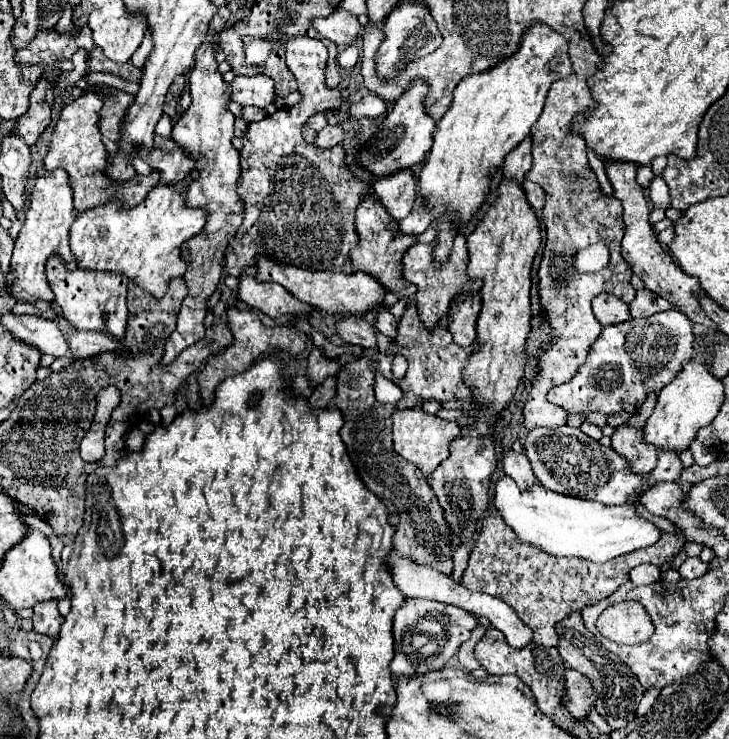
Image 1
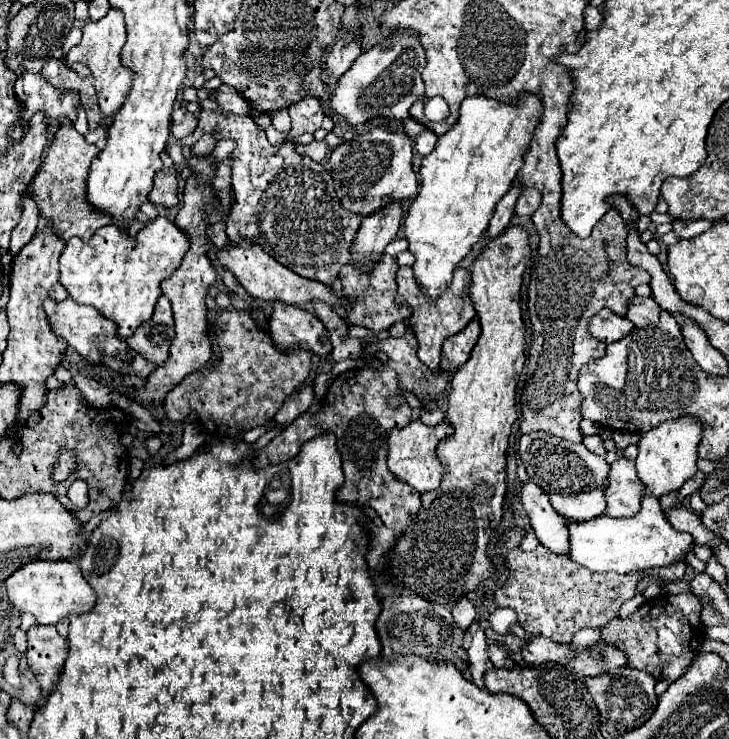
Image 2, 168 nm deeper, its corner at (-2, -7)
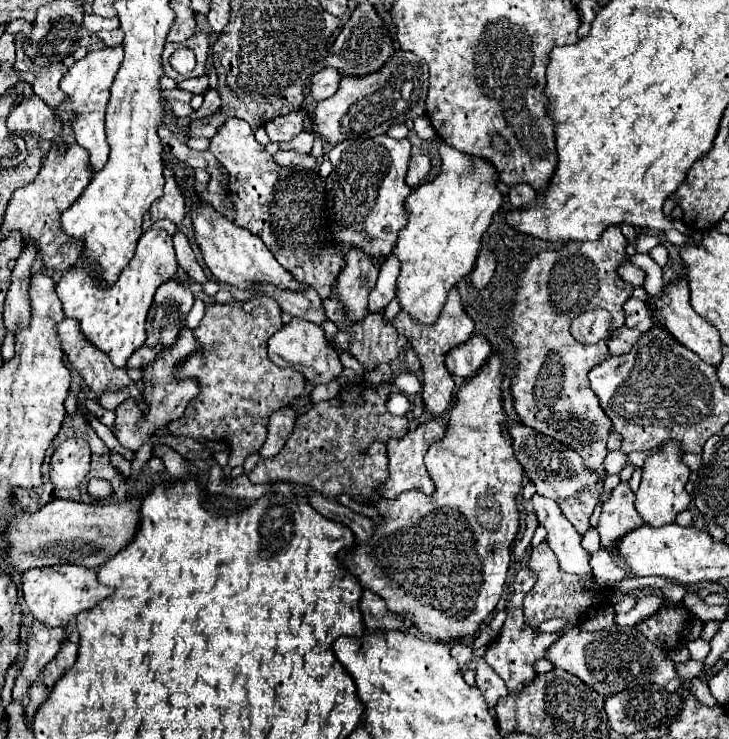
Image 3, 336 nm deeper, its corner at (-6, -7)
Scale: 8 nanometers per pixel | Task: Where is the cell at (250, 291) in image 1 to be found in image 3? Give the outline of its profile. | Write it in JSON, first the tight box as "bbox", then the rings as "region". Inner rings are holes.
{"bbox":[268,318,344,384],"region":[[[292,318],[290,324],[286,324],[280,332],[276,332],[268,342],[268,356],[274,364],[282,368],[308,368],[308,370],[296,370],[300,372],[306,382],[310,384],[328,384],[340,376],[344,366],[340,364],[338,352],[328,346],[328,340],[318,324],[312,324],[302,318]]]}

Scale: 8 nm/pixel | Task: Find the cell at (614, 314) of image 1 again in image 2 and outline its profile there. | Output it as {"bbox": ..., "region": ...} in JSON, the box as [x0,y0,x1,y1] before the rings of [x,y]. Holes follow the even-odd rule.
{"bbox":[590,308,634,344],"region":[[[608,308],[600,310],[590,320],[590,332],[606,344],[612,344],[612,342],[624,338],[632,328],[634,328],[634,324],[626,316],[616,316]]]}

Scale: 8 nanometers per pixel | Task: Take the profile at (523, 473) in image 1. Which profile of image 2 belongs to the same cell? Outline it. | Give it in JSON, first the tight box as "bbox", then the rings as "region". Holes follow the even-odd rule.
{"bbox":[520,482,568,554],"region":[[[522,482],[520,500],[540,544],[544,544],[548,550],[556,554],[566,554],[568,530],[562,516],[554,512],[548,494],[544,494],[544,490],[534,482]]]}

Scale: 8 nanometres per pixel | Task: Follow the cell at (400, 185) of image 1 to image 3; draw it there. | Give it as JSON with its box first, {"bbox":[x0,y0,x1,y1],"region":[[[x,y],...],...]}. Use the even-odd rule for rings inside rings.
{"bbox":[336,248,378,322],"region":[[[352,248],[346,256],[346,264],[336,278],[336,296],[344,306],[348,322],[362,320],[368,308],[368,294],[378,278],[378,262],[366,256],[364,250]]]}

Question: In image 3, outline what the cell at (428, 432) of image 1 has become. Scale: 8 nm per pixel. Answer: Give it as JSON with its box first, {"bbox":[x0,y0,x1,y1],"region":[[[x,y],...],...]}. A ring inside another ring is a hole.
{"bbox":[378,418,446,498],"region":[[[434,418],[426,424],[420,424],[416,430],[410,430],[404,438],[398,440],[388,440],[388,480],[384,484],[378,486],[378,492],[384,498],[396,498],[400,492],[406,490],[420,490],[422,494],[434,494],[434,484],[424,468],[424,454],[430,448],[430,444],[434,444],[436,440],[440,440],[446,434],[446,424],[442,422],[442,418]]]}

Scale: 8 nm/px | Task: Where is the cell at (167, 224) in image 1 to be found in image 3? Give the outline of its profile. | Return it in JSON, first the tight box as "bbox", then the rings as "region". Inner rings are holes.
{"bbox":[56,228,178,368],"region":[[[150,228],[138,240],[138,248],[130,264],[122,270],[118,282],[108,288],[100,290],[94,286],[92,278],[88,276],[86,268],[74,266],[66,270],[56,286],[58,298],[62,302],[62,310],[66,318],[74,318],[80,324],[80,330],[88,342],[92,342],[98,350],[108,354],[114,366],[124,368],[126,360],[138,350],[146,340],[144,322],[154,298],[154,292],[160,284],[174,278],[178,272],[178,262],[172,246],[172,238],[168,232],[160,228]]]}

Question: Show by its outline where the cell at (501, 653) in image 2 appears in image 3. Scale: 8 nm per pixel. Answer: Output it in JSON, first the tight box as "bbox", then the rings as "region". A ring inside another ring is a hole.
{"bbox":[484,568,560,690],"region":[[[522,568],[518,570],[516,574],[516,580],[514,580],[514,594],[510,598],[510,602],[506,604],[506,612],[508,612],[508,618],[506,618],[506,626],[502,626],[500,634],[488,644],[486,648],[486,656],[484,660],[488,662],[488,666],[506,682],[506,688],[508,690],[520,690],[524,688],[524,684],[532,682],[536,678],[536,670],[534,670],[534,664],[536,660],[544,658],[550,644],[558,640],[560,632],[552,632],[552,634],[546,634],[546,632],[540,632],[540,630],[534,630],[534,628],[528,628],[524,624],[524,614],[522,614],[522,598],[524,594],[534,586],[534,582],[537,581],[537,576],[534,576],[534,572],[530,568]]]}

